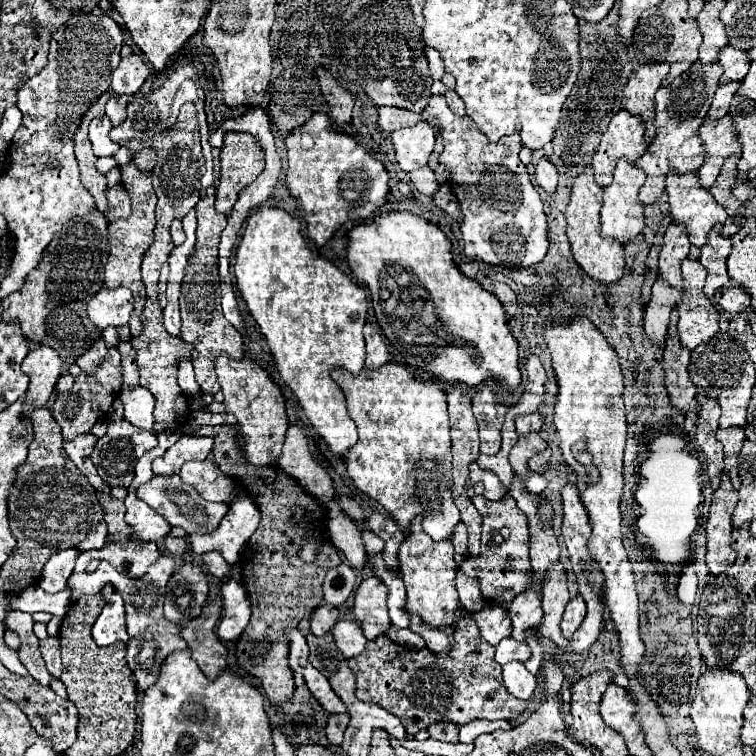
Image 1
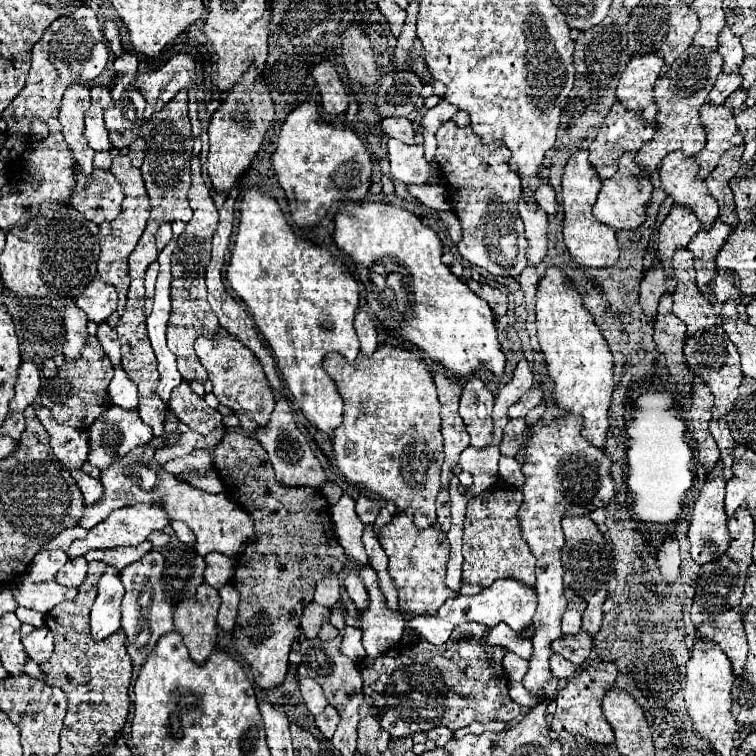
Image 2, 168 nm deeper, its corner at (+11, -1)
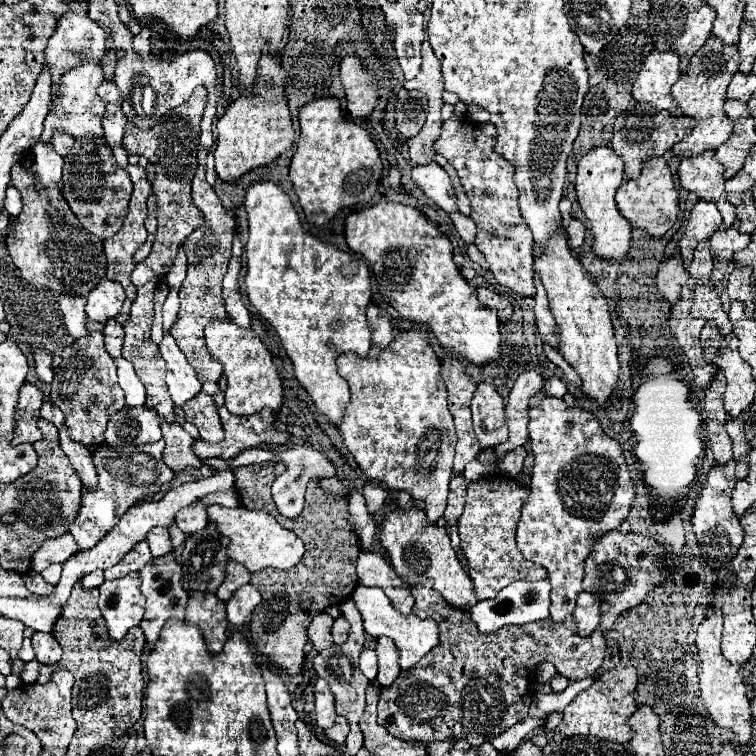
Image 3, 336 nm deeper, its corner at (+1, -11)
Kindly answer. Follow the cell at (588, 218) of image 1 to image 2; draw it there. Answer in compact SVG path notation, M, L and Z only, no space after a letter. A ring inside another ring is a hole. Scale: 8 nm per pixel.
M580 150L570 156L564 176L562 176L562 208L564 208L564 242L572 258L588 268L608 268L618 260L616 234L610 226L598 222L592 216L592 206L596 204L602 180L588 160L588 150Z

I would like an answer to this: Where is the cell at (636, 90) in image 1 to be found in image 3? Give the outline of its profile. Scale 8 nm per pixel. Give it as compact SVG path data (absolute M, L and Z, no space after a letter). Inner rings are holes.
M650 52L636 76L632 98L636 102L648 102L658 110L676 108L670 88L680 78L678 62L676 52Z

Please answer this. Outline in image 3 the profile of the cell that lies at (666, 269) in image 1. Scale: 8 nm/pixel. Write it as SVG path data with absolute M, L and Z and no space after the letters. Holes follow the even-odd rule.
M698 200L696 206L692 208L692 212L690 212L688 226L686 226L686 230L682 234L682 240L680 240L682 260L692 258L692 252L696 250L698 242L708 240L718 230L720 222L722 222L722 216L720 216L718 208L712 202Z

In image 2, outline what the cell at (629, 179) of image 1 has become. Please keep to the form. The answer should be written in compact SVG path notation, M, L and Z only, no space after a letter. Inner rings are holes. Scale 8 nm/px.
M634 152L624 154L620 158L618 172L610 180L604 180L596 206L594 206L594 214L600 222L612 226L614 230L636 230L646 220L646 204L652 198L652 190L654 190L654 186L652 186L650 178L644 176L642 168L636 166L636 162L634 162Z

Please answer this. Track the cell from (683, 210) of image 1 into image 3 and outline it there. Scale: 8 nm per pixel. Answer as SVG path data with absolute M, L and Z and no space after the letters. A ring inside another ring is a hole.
M706 152L696 158L682 158L678 168L678 180L684 190L698 194L698 198L702 200L714 202L728 228L736 220L736 214L734 214L734 206L726 200L724 194L726 180L722 172L724 168L720 162L714 160L714 152Z

